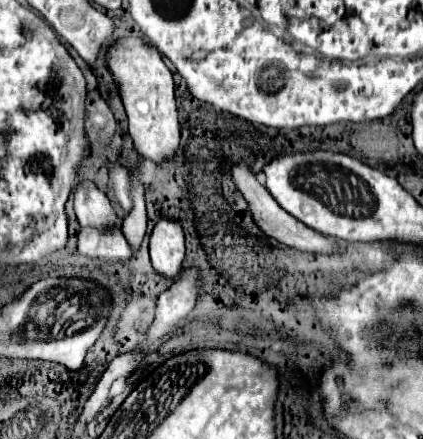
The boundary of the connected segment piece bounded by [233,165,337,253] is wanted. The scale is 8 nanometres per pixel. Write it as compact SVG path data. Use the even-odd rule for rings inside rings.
M233 165L233 179L235 179L239 191L243 193L243 197L247 199L249 211L251 211L255 223L259 225L259 229L261 229L265 235L277 239L279 243L285 243L285 245L289 245L289 247L295 247L295 249L301 249L301 251L309 251L309 253L317 253L317 251L321 251L321 253L331 253L331 251L337 251L337 245L335 245L331 239L327 239L325 235L321 235L321 233L309 229L309 227L303 225L301 221L297 221L293 215L285 213L283 207L269 195L269 191L253 177L253 173L249 171L249 167L245 167L245 165Z

